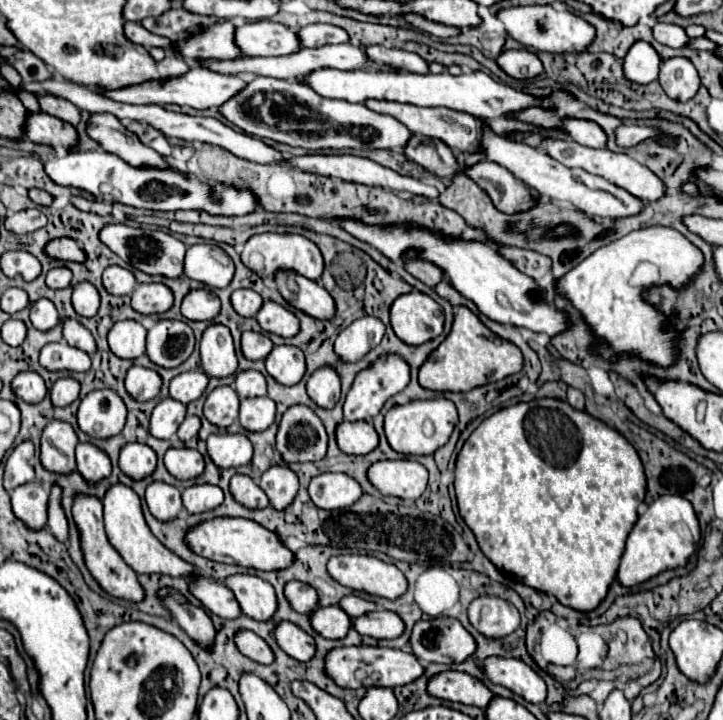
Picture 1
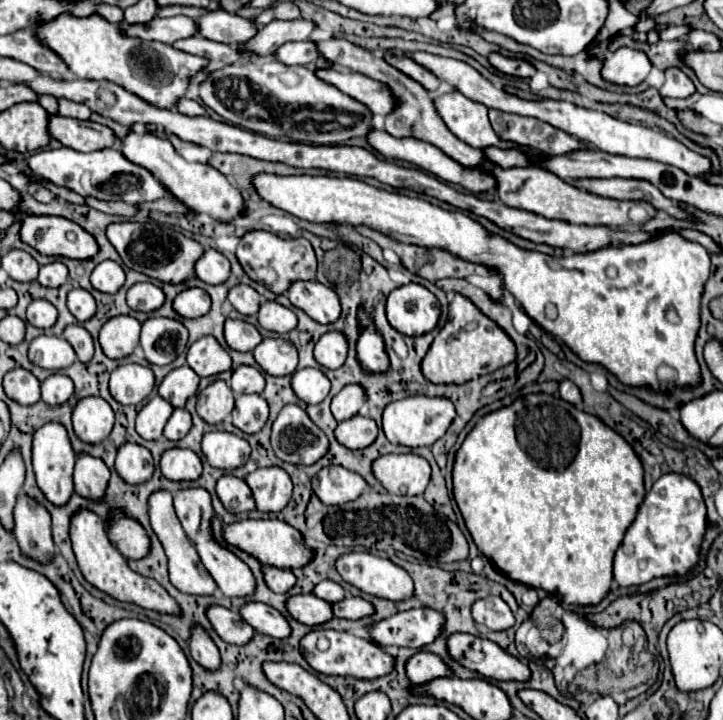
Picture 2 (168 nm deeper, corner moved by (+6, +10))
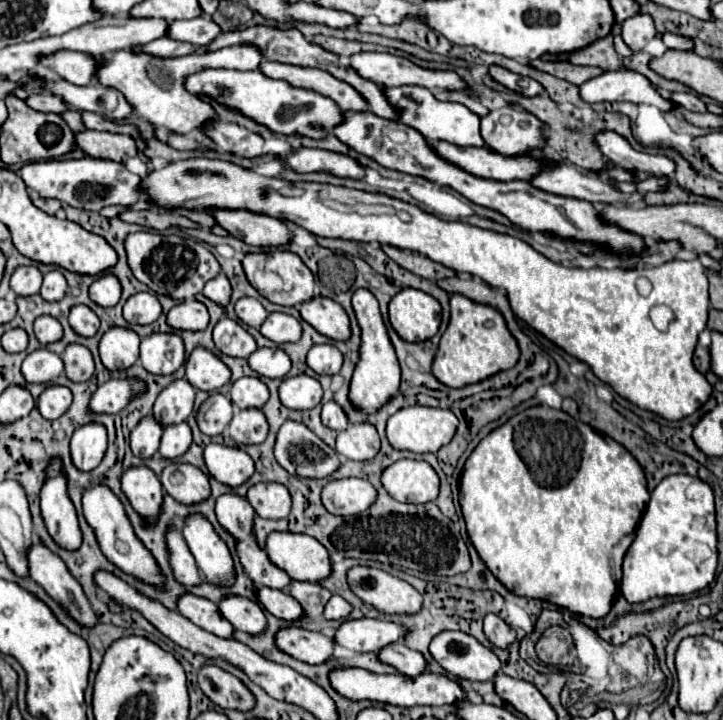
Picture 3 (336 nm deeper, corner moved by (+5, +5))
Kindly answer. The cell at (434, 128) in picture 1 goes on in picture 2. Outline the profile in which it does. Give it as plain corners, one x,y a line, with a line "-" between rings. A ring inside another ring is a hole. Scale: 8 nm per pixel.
316,67
314,73
318,79
334,85
348,97
366,105
372,111
374,127
383,130
386,115
392,111
392,105
396,105
396,99
392,97
392,93
388,93
386,85
372,81
370,77
364,77
362,73
352,73
344,69
318,69

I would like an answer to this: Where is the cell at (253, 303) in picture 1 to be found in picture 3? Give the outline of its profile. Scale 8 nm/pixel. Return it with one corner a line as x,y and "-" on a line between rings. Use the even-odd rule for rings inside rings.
239,298
235,304
235,314
241,322
245,322
247,326
259,328
263,324
263,320
267,318
267,310
261,306
259,300
255,298

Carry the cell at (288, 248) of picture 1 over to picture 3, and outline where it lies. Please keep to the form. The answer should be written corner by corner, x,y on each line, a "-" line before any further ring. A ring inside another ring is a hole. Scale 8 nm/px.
275,250
267,254
247,254
243,258
243,270
251,282
259,266
263,266
267,272
279,274
279,278
283,280
283,288
279,288
279,292
263,292
269,302
281,306
295,306
315,296
315,278
305,266
305,262
297,258
297,254
289,250

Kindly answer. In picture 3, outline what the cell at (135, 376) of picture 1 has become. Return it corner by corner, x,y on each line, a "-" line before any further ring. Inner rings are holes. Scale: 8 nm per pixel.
137,376
129,378
111,378
103,386
95,390
91,396
89,408
93,412
105,412
105,414
117,414
121,412
137,394
145,394
145,382

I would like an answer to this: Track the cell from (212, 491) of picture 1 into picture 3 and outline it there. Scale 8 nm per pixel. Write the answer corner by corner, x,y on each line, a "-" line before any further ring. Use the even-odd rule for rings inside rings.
193,512
183,518
181,532
205,580
221,588
233,586
235,584
233,556
227,544
213,530
211,522
201,512

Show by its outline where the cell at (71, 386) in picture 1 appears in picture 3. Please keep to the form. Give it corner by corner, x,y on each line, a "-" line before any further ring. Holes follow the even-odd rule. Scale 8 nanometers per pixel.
47,386
37,400
37,408
43,418
55,420
67,412
67,408
71,406
71,400
73,396
67,386

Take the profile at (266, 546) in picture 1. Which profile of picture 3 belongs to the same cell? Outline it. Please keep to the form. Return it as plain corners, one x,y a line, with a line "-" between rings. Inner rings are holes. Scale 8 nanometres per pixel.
271,532
265,542
265,552
293,580
319,582
331,574
325,546
307,534

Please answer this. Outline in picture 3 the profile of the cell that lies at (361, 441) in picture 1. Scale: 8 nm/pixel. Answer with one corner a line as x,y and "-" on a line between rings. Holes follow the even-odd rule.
361,422
361,424
349,424
347,430
337,434
337,446
335,450
339,454
343,454
349,460
371,460
377,452
379,452
379,434
375,430
373,424
369,422

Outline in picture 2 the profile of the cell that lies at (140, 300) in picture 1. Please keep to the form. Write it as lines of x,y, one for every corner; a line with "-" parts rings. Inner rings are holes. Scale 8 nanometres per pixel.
136,283
136,285
132,285
128,289
126,301
128,301
130,309
152,313
152,311
156,311
156,309
162,307
164,293
162,293
160,287
152,285
152,283

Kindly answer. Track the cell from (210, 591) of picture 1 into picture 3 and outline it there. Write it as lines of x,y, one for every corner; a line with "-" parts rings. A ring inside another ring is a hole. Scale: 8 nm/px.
169,526
165,532
165,544
169,552
169,564
173,568
173,576
183,586
199,586
205,582
205,578
199,574
197,564
193,562
193,556
189,548
185,546
185,540
181,532
175,526

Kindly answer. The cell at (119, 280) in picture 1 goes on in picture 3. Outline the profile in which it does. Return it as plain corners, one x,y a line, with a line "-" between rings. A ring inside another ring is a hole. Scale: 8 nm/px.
105,274
101,278
97,278
91,286
89,286
89,298
107,308
107,306
115,306
121,298
121,284
119,278
115,274

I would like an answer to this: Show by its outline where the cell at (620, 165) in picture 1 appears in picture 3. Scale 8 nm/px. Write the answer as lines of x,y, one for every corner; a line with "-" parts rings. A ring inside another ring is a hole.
503,106
483,116
481,136
491,150
505,156
519,156
547,146
543,122
531,112
513,106

